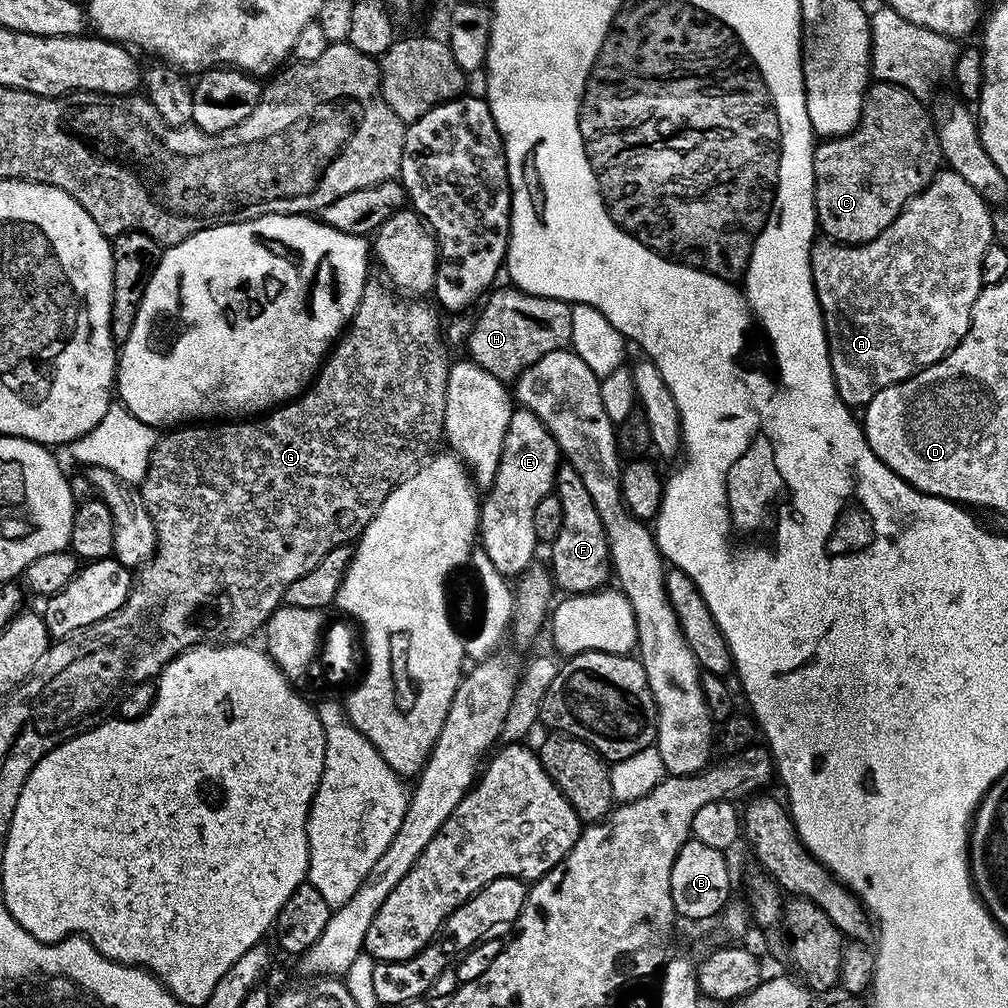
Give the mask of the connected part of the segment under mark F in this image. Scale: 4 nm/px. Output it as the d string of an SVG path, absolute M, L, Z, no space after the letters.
M561 466L556 469L554 494L558 502L562 502L562 526L558 526L558 534L551 537L552 564L550 571L557 589L561 593L586 593L602 589L610 580L610 561L608 559L608 539L604 527L600 524L598 510L594 510L594 502L590 502L590 494L586 494L586 486L582 486L582 478L573 468Z

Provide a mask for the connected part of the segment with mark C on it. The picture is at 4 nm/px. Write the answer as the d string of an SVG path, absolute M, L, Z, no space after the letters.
M873 83L867 90L860 120L856 128L847 136L824 138L815 145L812 154L812 169L814 170L814 194L816 195L816 223L819 231L827 239L835 240L837 244L845 246L868 244L874 238L878 238L878 234L882 234L882 230L886 230L886 226L890 226L890 222L894 222L894 218L898 218L898 214L910 202L910 198L914 198L922 192L926 185L935 178L936 173L941 171L942 157L940 154L940 139L936 133L937 121L934 116L931 116L924 109L924 104L925 101L921 97L915 96L910 89L903 88L900 84Z

